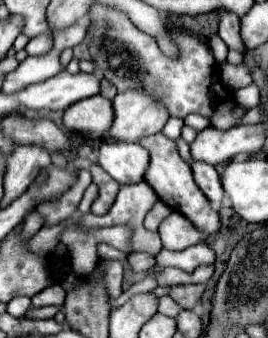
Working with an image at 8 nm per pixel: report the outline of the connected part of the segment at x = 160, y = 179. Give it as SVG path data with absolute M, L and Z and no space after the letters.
M154 134L154 136L146 136L138 142L140 146L144 146L150 154L150 166L144 174L144 180L154 188L154 192L158 194L158 198L168 204L174 212L180 212L184 214L192 224L194 228L200 228L200 232L204 234L204 238L208 236L214 236L220 232L220 216L216 210L212 210L208 198L202 194L202 190L196 186L194 178L192 178L192 170L190 170L190 164L186 160L180 158L180 154L176 152L176 142L166 138L164 134Z

